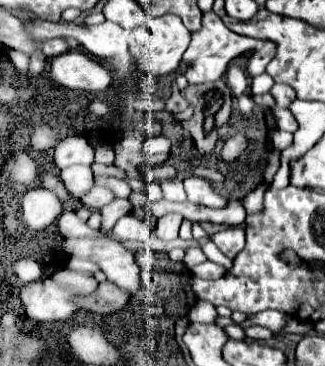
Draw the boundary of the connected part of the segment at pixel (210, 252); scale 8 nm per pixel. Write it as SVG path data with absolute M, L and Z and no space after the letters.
M207 242L207 244L203 244L203 252L205 252L205 256L211 260L211 262L215 262L215 264L221 264L221 266L225 266L227 270L233 266L233 260L229 260L213 242Z

